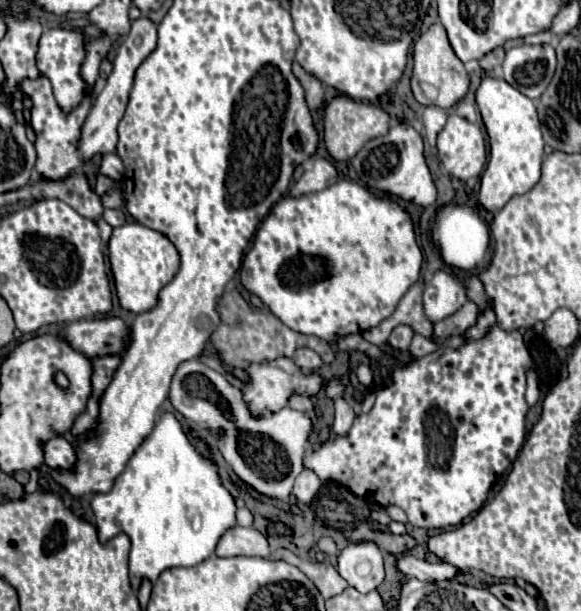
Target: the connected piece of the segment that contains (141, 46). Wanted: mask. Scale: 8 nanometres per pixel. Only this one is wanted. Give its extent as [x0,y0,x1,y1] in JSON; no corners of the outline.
[79,16,157,162]

